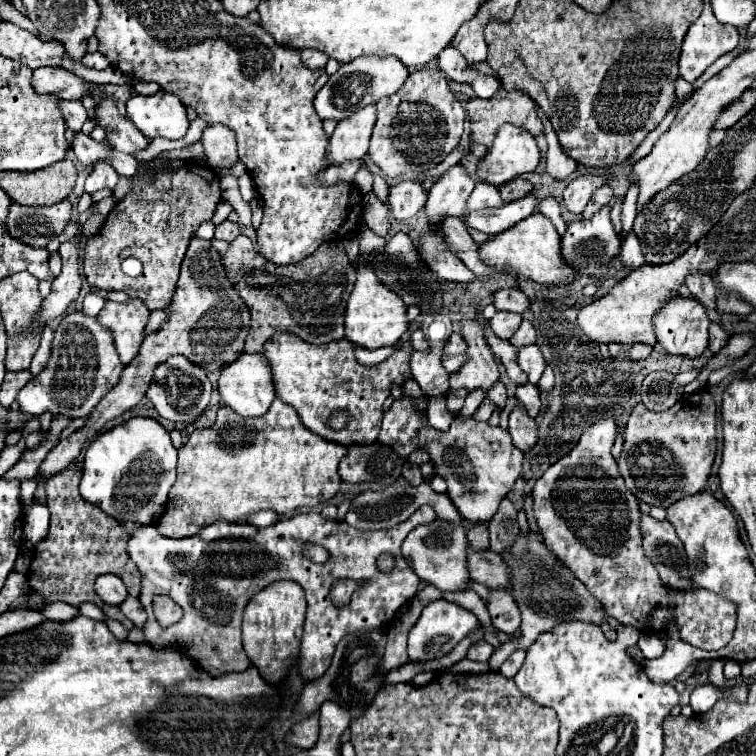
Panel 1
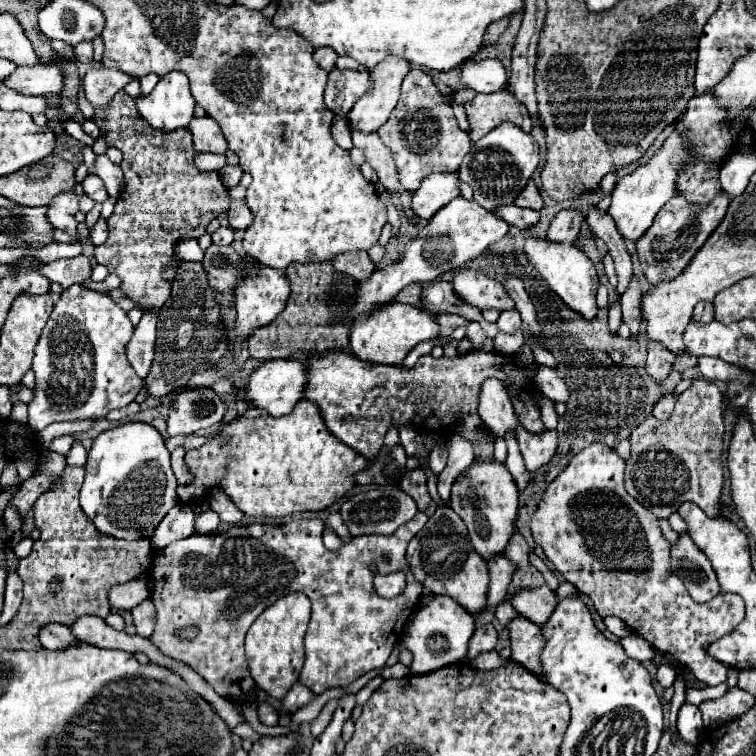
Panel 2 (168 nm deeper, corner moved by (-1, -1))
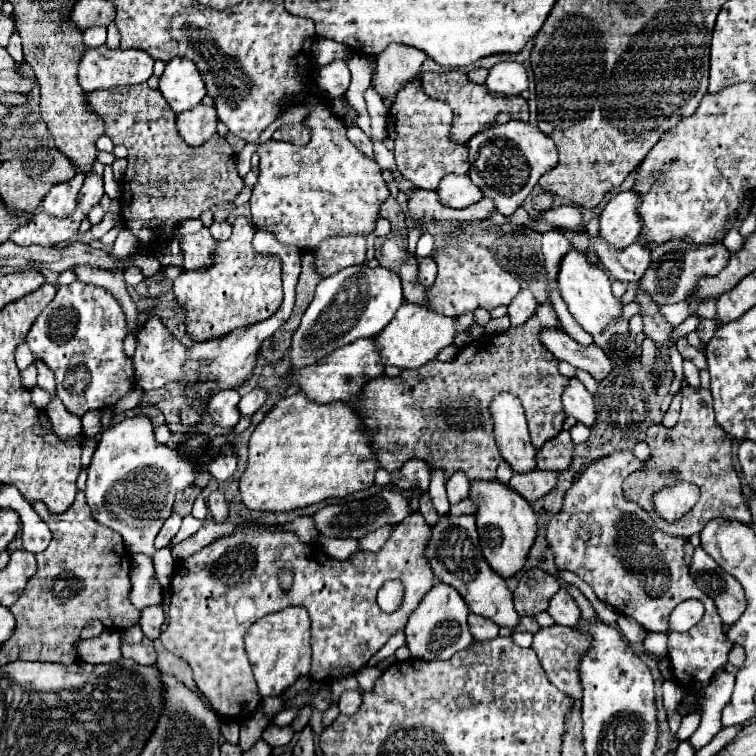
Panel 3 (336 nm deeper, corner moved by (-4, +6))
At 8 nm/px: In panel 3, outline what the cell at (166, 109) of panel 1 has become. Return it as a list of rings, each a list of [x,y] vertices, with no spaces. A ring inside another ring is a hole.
[[[174,57],[166,65],[158,89],[174,113],[182,113],[200,105],[206,95],[204,81],[196,65],[184,57]]]

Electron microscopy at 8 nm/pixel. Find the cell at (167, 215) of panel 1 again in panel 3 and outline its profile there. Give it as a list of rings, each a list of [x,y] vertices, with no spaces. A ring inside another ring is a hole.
[[[146,83],[134,85],[134,87],[114,87],[110,91],[94,91],[88,93],[88,103],[92,109],[104,119],[106,135],[112,139],[114,145],[124,145],[128,149],[128,167],[130,171],[122,177],[122,197],[120,197],[120,215],[122,225],[138,239],[138,245],[146,251],[156,251],[164,245],[168,245],[174,237],[174,231],[180,223],[188,219],[198,219],[204,211],[232,203],[242,191],[244,183],[242,177],[236,173],[234,161],[236,155],[228,141],[218,135],[218,139],[210,139],[206,147],[190,147],[178,133],[176,117],[170,107],[166,107],[166,101],[162,99],[162,93],[158,89],[150,89]]]

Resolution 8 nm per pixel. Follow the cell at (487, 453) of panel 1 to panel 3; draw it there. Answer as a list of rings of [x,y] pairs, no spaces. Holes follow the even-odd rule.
[[[498,479],[472,481],[468,499],[476,505],[474,517],[476,517],[476,525],[480,533],[480,547],[488,565],[498,575],[512,577],[514,573],[522,569],[528,549],[532,547],[536,537],[536,515],[530,503],[522,495],[518,495],[514,489],[510,489],[506,483],[500,483]]]

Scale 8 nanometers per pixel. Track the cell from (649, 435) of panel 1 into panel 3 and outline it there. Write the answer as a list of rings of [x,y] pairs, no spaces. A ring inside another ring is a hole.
[[[684,387],[682,391],[682,409],[680,419],[674,427],[650,425],[646,431],[646,443],[650,447],[650,459],[644,461],[644,469],[634,471],[624,483],[624,495],[634,499],[640,507],[651,511],[651,517],[656,527],[670,535],[690,537],[700,533],[702,527],[710,519],[726,517],[744,523],[752,523],[748,507],[744,505],[744,497],[740,491],[740,479],[732,465],[732,441],[726,431],[718,425],[712,409],[712,393],[704,387]],[[678,481],[690,481],[700,487],[700,505],[690,509],[680,521],[668,523],[655,511],[653,497],[662,487],[670,487]]]

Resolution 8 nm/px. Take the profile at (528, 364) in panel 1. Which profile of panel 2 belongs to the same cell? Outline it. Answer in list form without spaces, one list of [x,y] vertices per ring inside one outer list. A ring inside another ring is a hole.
[[[541,366],[533,380],[535,380],[535,386],[541,390],[541,394],[553,402],[567,402],[567,398],[571,396],[567,382],[553,368]]]

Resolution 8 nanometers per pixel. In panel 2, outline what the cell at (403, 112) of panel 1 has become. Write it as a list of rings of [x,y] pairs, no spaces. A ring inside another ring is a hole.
[[[411,70],[401,88],[399,102],[391,112],[389,120],[377,130],[383,144],[393,150],[393,158],[397,162],[397,172],[401,184],[415,192],[419,182],[433,172],[457,172],[463,156],[471,148],[471,140],[467,132],[457,126],[453,116],[453,108],[443,102],[441,92],[435,88],[429,74],[421,70]]]

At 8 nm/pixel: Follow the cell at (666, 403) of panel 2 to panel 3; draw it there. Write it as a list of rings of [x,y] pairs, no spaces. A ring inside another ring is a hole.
[[[674,399],[668,407],[668,411],[664,413],[664,419],[662,419],[662,425],[664,427],[674,427],[676,421],[678,421],[678,413],[680,413],[680,399]]]

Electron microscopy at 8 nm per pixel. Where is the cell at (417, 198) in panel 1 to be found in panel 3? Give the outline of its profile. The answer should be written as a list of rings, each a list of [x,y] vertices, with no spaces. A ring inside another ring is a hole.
[[[454,173],[442,177],[436,193],[440,197],[440,203],[452,209],[464,209],[482,199],[482,193],[478,191],[478,187],[474,187],[468,175],[454,175]]]

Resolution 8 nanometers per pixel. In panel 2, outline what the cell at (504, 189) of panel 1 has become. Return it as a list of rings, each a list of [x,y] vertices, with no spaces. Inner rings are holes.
[[[529,180],[527,188],[519,194],[519,198],[515,200],[515,204],[521,206],[521,208],[533,208],[533,210],[541,210],[543,208],[543,198],[541,198],[539,188],[535,186],[533,180]]]

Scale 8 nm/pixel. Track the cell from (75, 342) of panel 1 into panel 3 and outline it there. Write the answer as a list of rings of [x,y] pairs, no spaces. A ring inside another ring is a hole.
[[[74,281],[58,287],[50,307],[28,331],[26,343],[34,357],[54,371],[56,391],[64,407],[74,415],[82,415],[90,409],[112,407],[134,389],[134,365],[124,353],[126,333],[126,315],[110,291]]]

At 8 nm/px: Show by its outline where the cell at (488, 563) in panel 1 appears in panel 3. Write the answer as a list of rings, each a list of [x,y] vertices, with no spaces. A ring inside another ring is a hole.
[[[560,589],[550,601],[548,601],[548,609],[546,613],[558,623],[558,625],[566,625],[566,627],[574,627],[574,623],[578,623],[580,619],[580,609],[574,603],[574,599]]]

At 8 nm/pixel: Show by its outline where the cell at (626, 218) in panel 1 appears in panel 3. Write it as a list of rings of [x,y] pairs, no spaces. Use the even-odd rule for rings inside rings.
[[[554,327],[540,329],[540,341],[558,361],[566,361],[574,367],[580,367],[598,381],[604,379],[612,369],[612,359],[602,347],[594,343],[590,347],[584,347],[562,329],[554,329]]]

